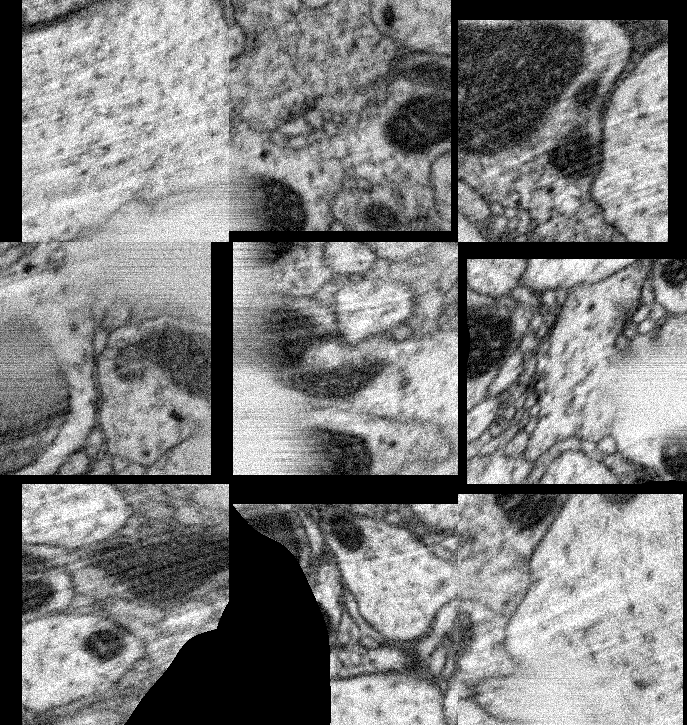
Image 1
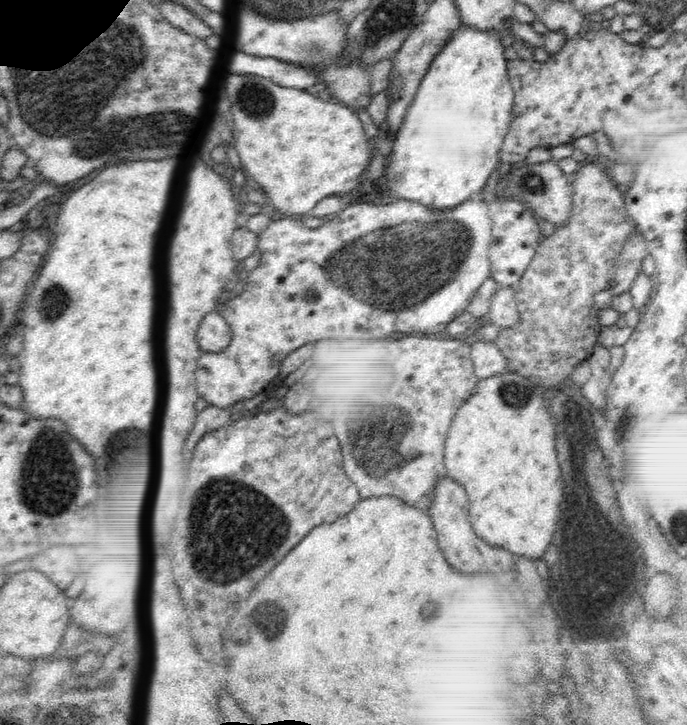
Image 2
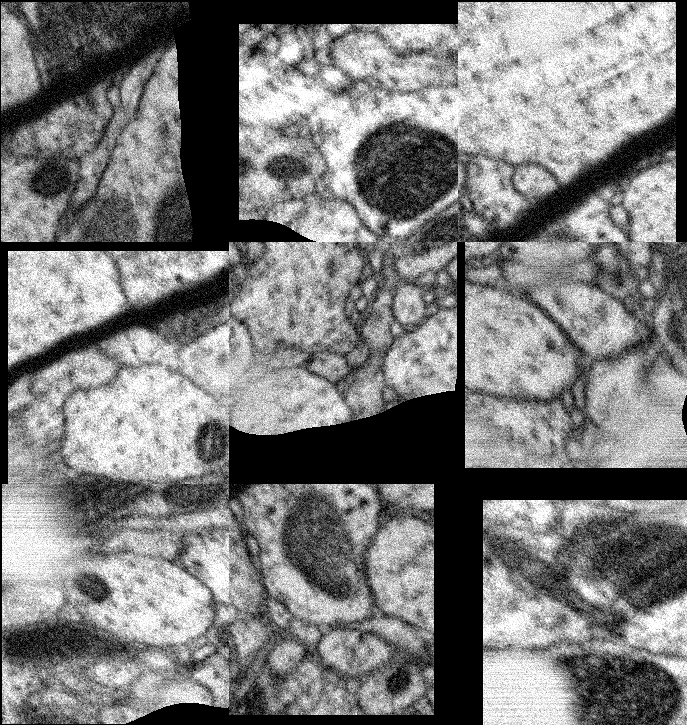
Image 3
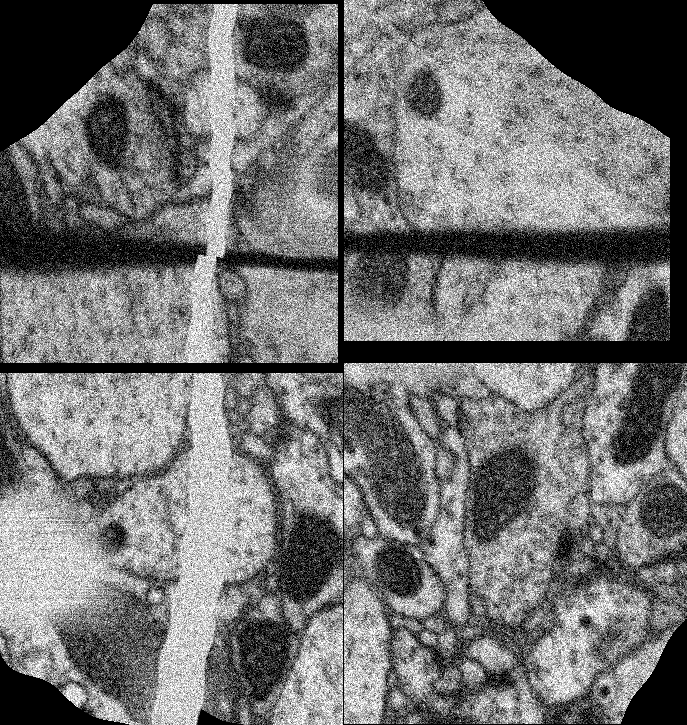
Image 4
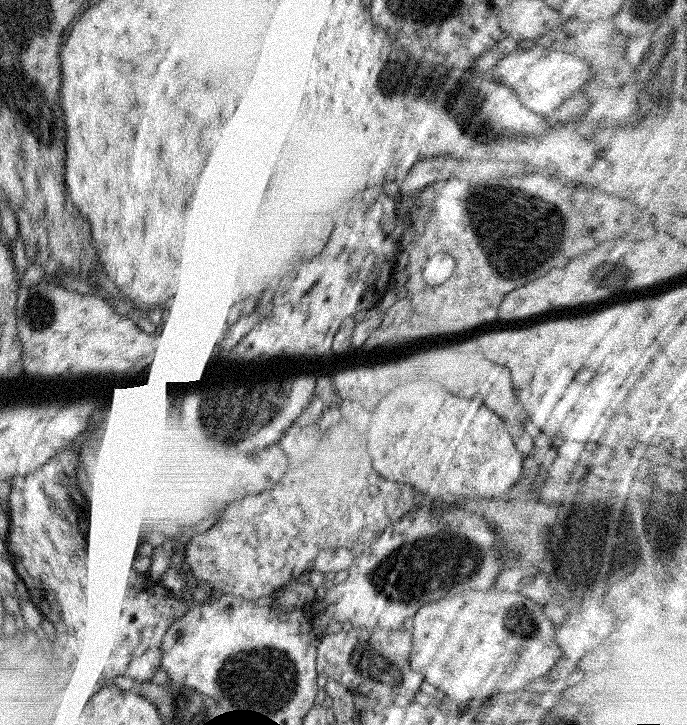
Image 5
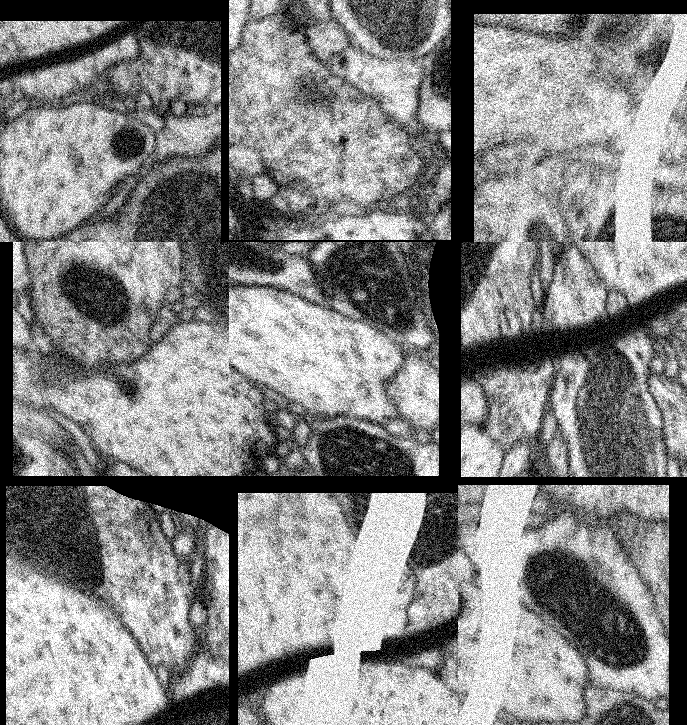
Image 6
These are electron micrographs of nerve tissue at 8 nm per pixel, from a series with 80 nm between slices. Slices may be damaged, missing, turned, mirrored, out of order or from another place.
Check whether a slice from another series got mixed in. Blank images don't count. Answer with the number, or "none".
none

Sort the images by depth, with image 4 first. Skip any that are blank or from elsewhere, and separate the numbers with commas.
4, 6, 5, 1, 2, 3

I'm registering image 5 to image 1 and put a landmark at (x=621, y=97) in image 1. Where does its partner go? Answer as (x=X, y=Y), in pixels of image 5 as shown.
(x=82, y=33)

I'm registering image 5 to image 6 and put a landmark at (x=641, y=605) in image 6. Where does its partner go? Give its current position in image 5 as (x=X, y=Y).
(x=387, y=541)

